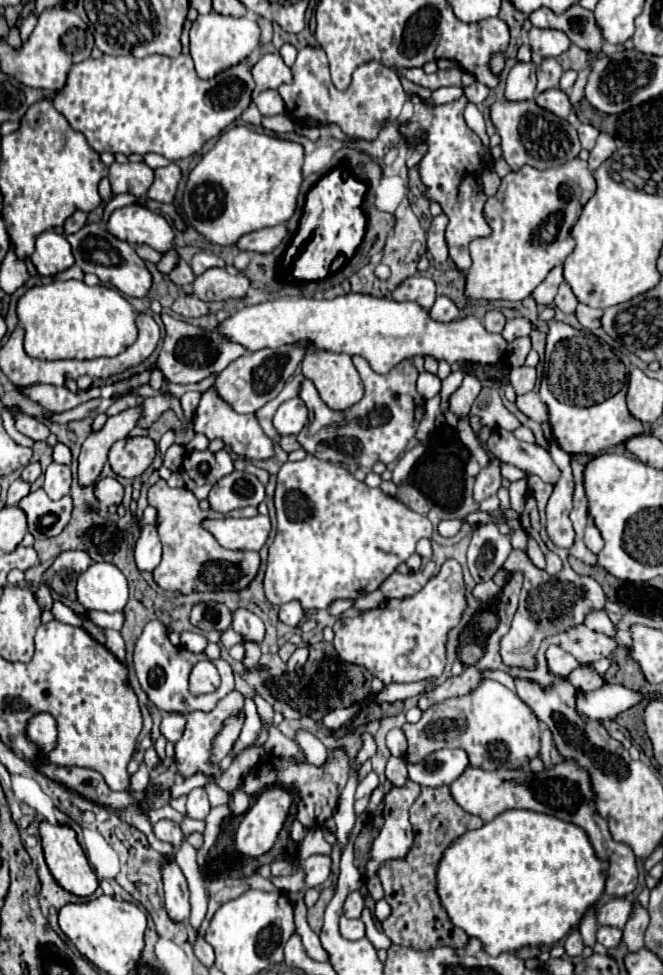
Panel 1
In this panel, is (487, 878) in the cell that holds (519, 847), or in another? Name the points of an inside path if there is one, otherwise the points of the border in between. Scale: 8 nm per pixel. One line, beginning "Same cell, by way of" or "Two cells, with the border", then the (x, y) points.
Same cell, by way of (509, 873)

